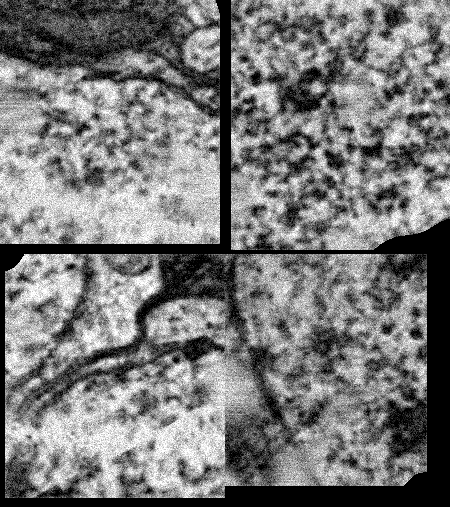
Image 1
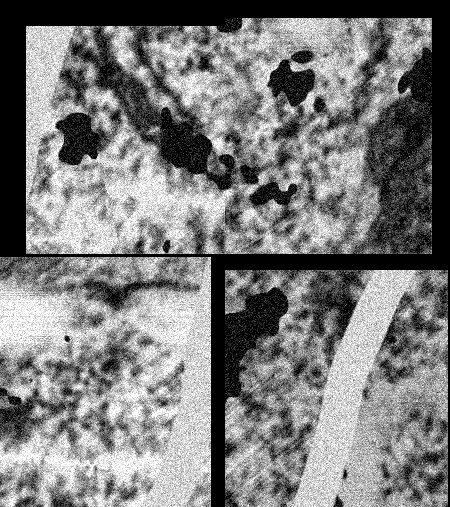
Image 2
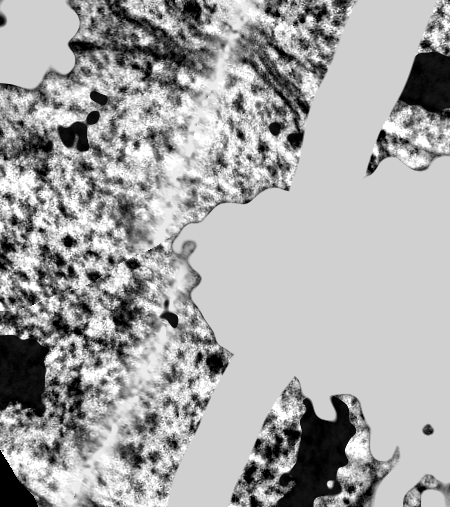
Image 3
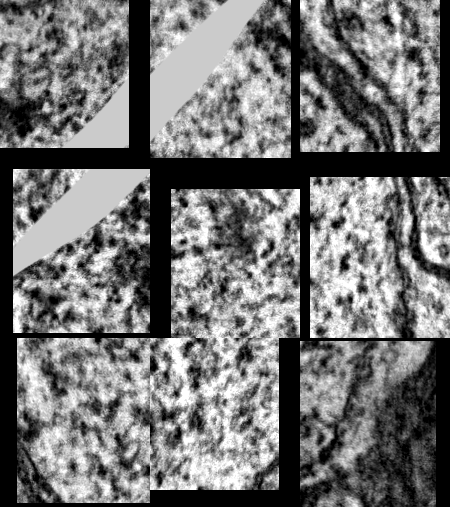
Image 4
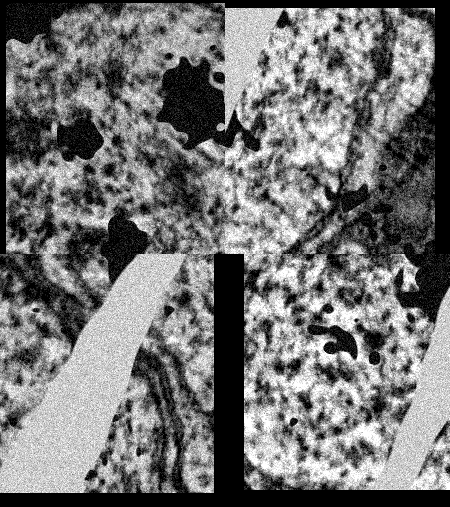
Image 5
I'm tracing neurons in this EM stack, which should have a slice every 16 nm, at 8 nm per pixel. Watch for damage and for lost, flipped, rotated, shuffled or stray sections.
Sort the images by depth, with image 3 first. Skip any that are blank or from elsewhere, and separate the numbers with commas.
3, 1, 5, 4, 2

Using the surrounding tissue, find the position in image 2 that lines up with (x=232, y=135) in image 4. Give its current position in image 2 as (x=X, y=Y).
(x=40, y=183)

